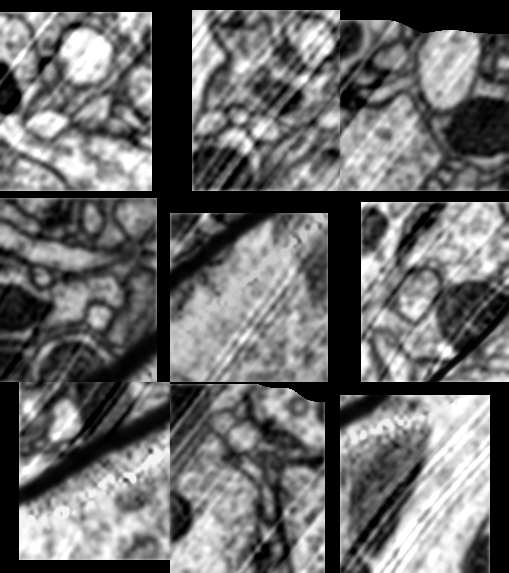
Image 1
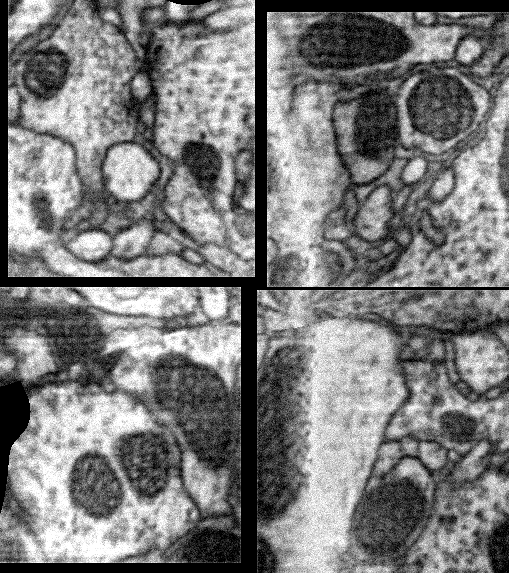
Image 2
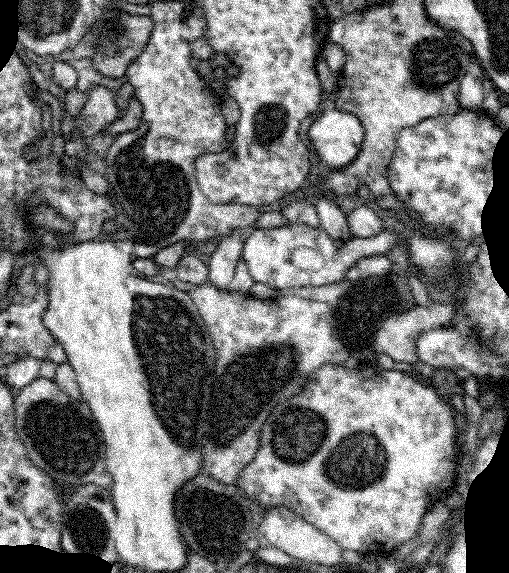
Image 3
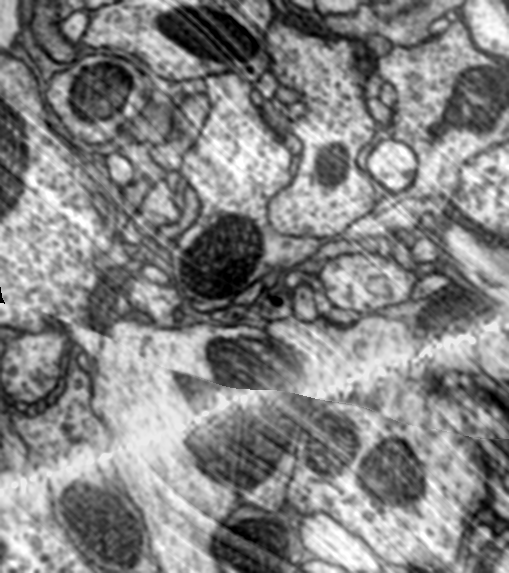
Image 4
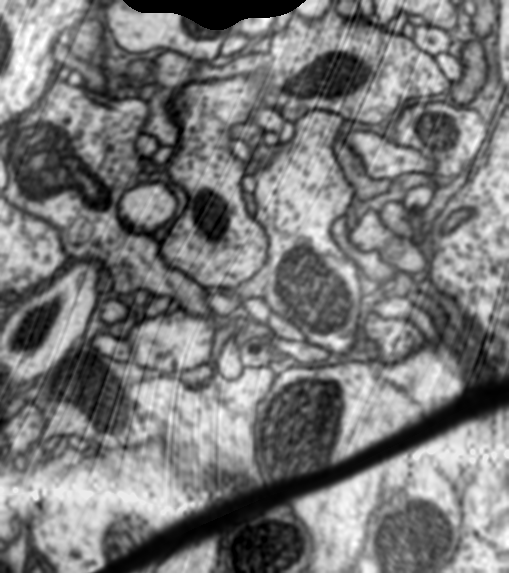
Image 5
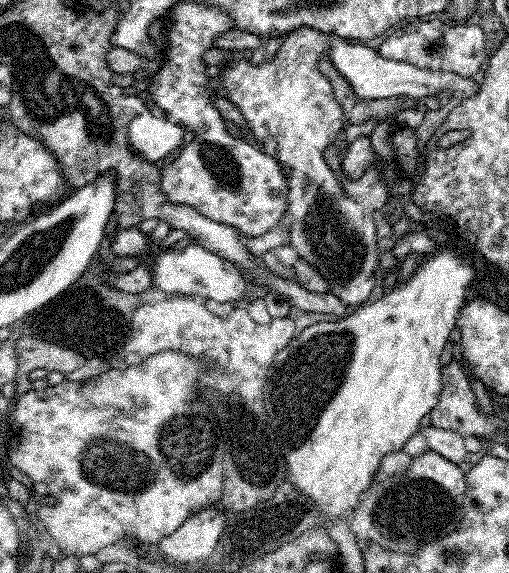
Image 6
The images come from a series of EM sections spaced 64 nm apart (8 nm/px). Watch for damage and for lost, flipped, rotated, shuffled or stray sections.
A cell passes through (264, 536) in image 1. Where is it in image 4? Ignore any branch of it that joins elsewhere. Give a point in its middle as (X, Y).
(387, 96)

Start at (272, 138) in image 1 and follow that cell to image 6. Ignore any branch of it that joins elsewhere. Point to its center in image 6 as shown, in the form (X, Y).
(451, 445)

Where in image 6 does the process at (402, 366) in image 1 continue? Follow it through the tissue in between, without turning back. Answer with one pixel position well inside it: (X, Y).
(258, 312)

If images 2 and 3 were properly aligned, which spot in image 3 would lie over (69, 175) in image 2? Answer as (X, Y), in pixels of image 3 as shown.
(396, 153)

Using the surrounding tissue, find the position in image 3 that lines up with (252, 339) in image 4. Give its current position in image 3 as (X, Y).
(166, 297)

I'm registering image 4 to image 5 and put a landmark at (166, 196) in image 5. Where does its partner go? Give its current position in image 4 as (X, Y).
(373, 151)

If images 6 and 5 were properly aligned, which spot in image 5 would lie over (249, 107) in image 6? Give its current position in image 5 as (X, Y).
(265, 182)

